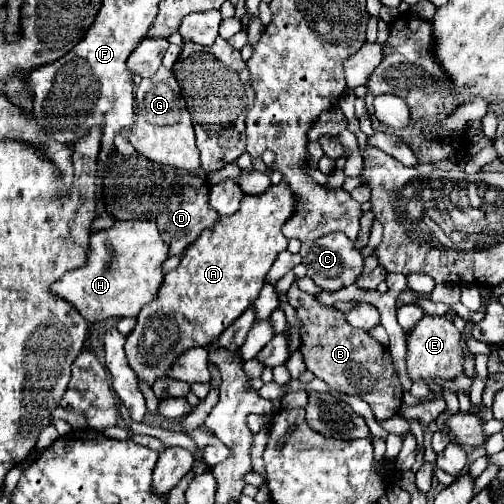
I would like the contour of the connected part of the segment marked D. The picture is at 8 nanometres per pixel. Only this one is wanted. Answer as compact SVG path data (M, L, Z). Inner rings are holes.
M113 153L111 165L103 171L101 177L105 211L117 221L155 221L163 241L169 245L169 255L181 255L191 245L191 241L199 237L201 231L211 229L211 225L215 225L215 221L219 219L219 215L211 207L207 207L209 185L205 183L205 179L187 175L193 173L147 161L141 155L121 157L119 153Z

